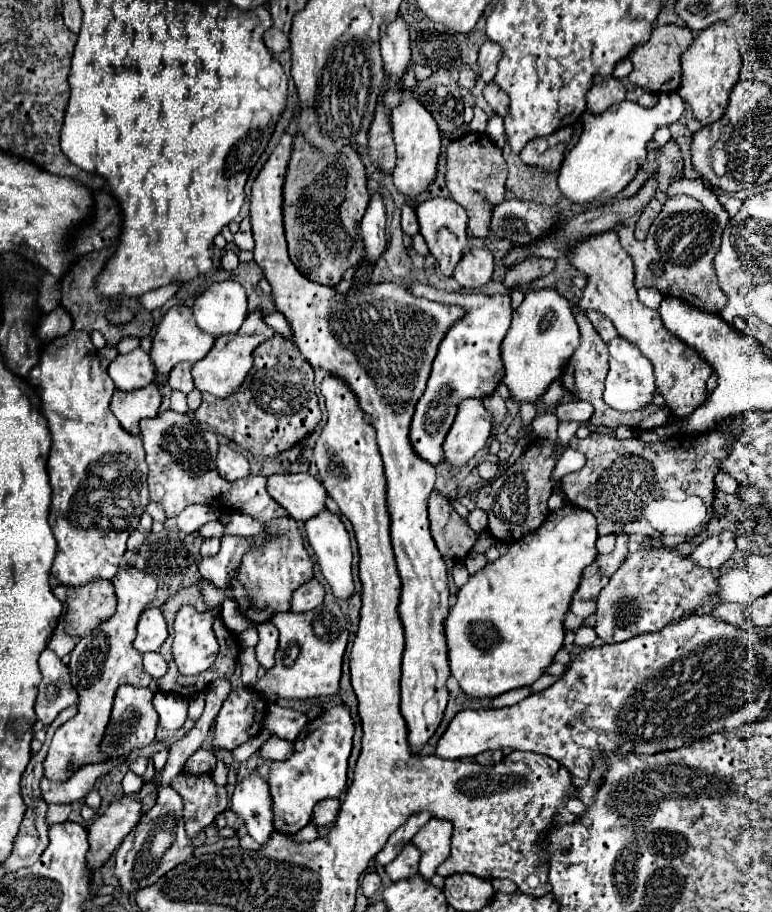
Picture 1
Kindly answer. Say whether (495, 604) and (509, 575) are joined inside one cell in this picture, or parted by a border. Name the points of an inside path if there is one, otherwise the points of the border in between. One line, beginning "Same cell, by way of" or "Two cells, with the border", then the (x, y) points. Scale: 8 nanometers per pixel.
Same cell, by way of (505, 591)

